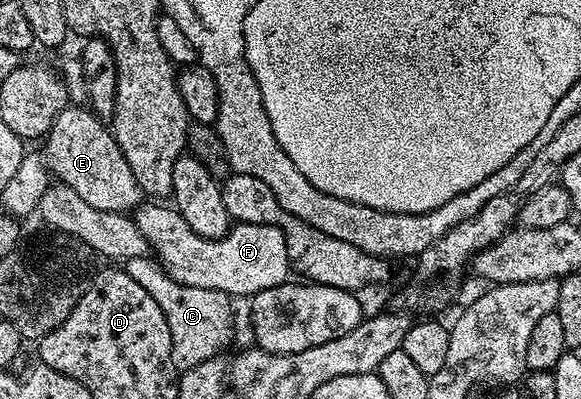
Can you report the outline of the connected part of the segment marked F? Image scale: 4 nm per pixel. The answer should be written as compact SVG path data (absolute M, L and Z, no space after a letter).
M144 202L134 209L133 219L141 234L147 240L148 249L153 253L164 272L179 283L189 287L204 287L205 290L223 291L230 298L246 296L252 298L258 292L288 283L287 272L292 271L289 253L286 249L286 234L278 224L249 225L236 223L220 240L201 238L185 218L173 206L167 208L163 202Z

